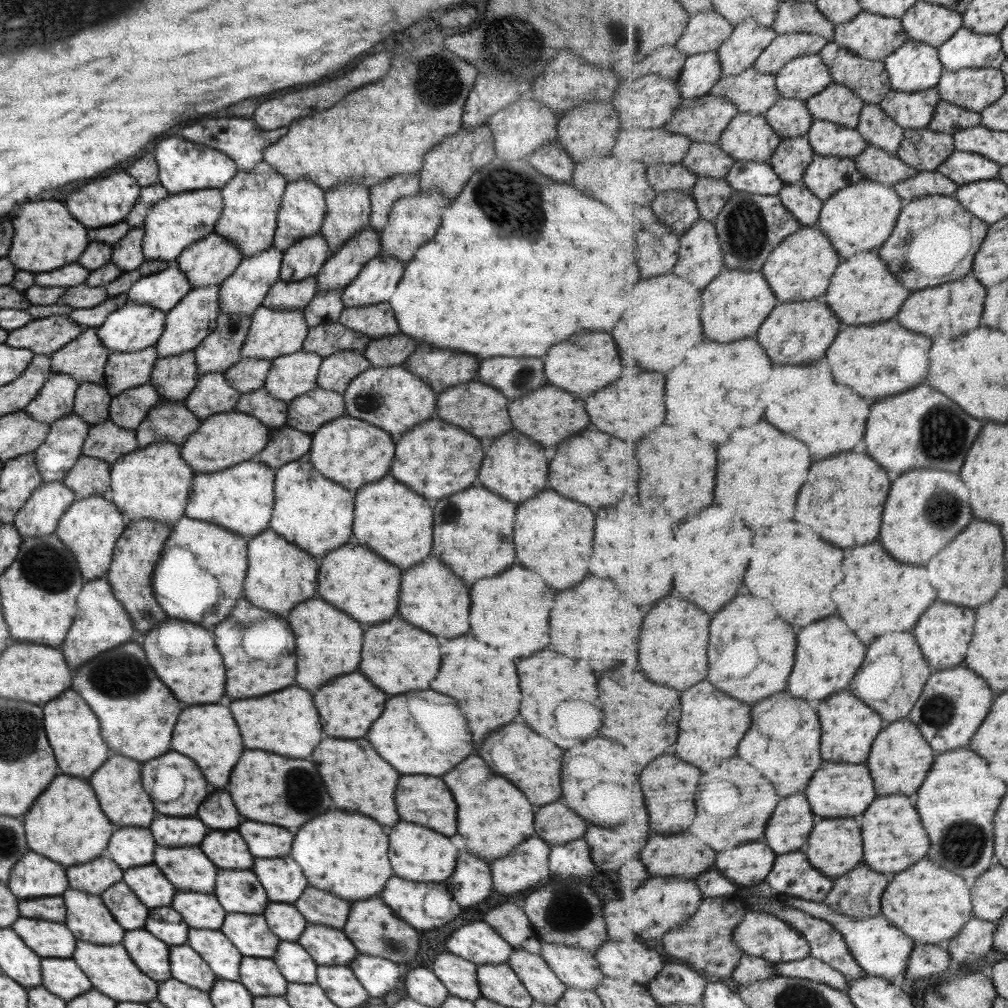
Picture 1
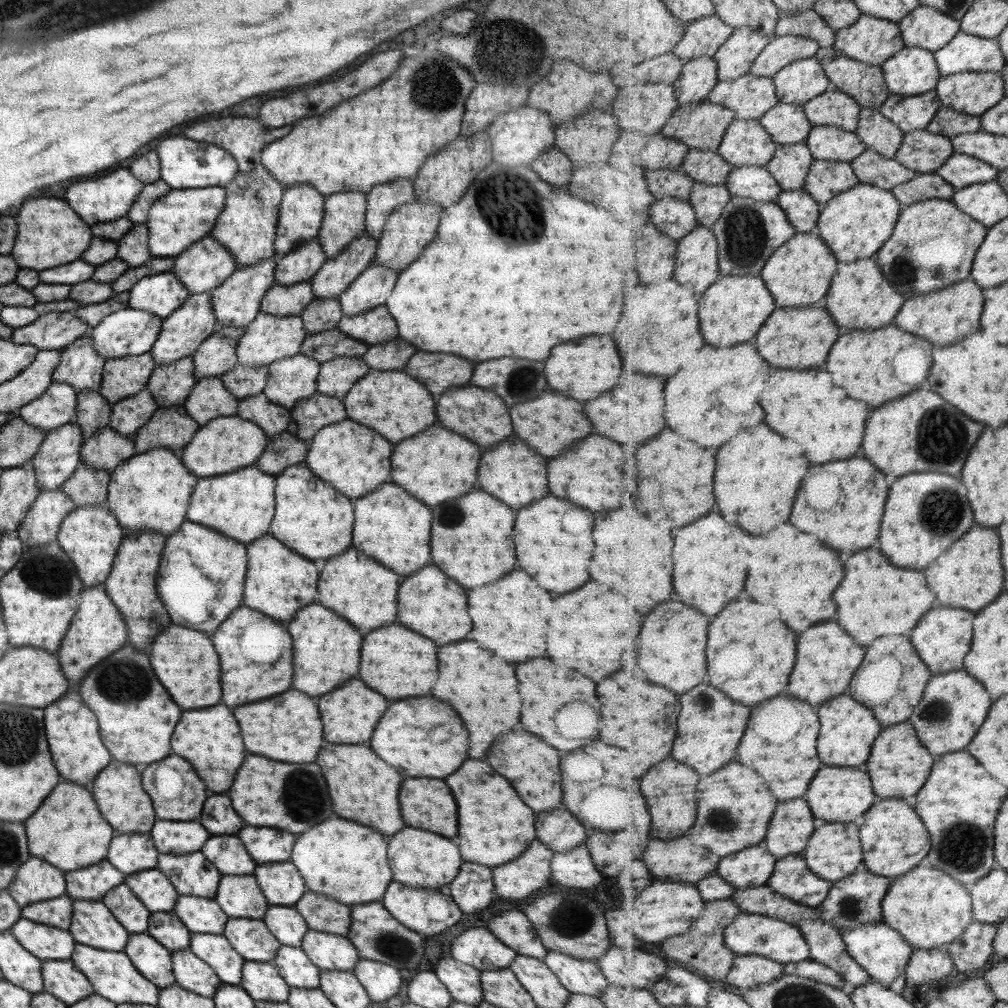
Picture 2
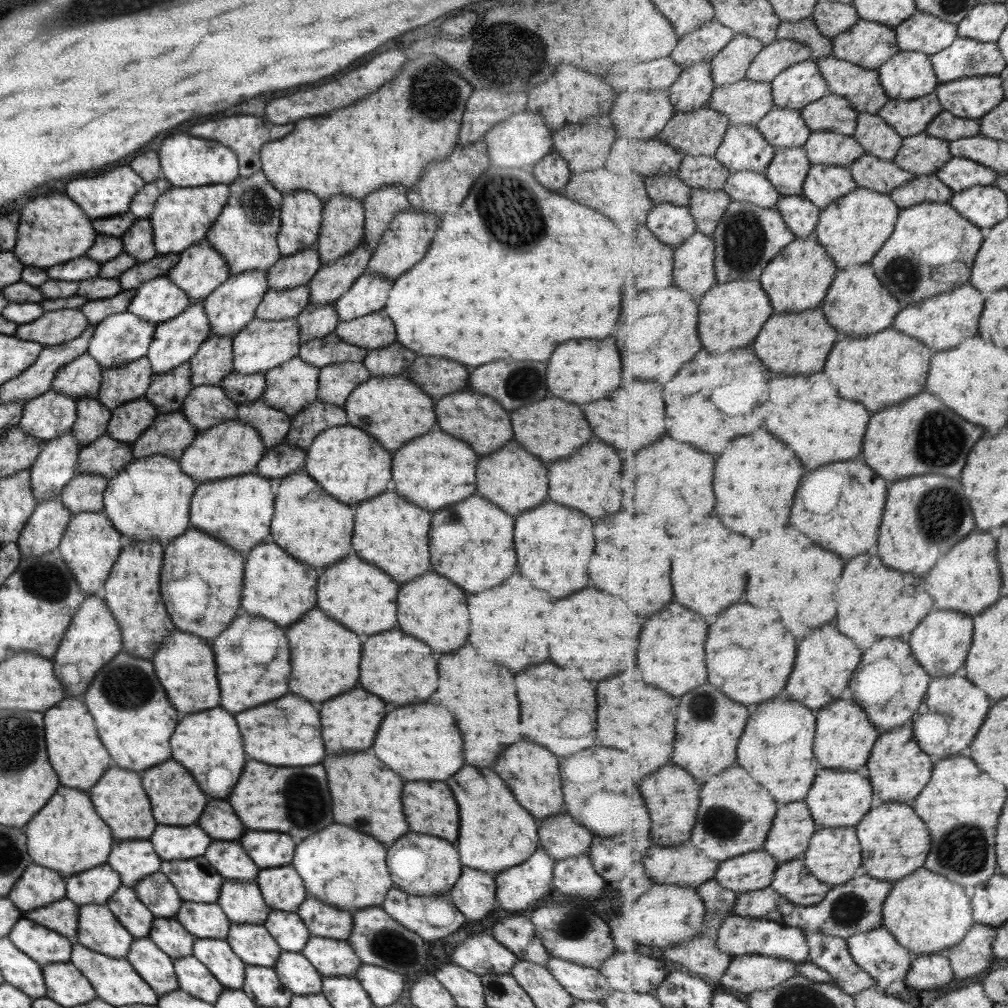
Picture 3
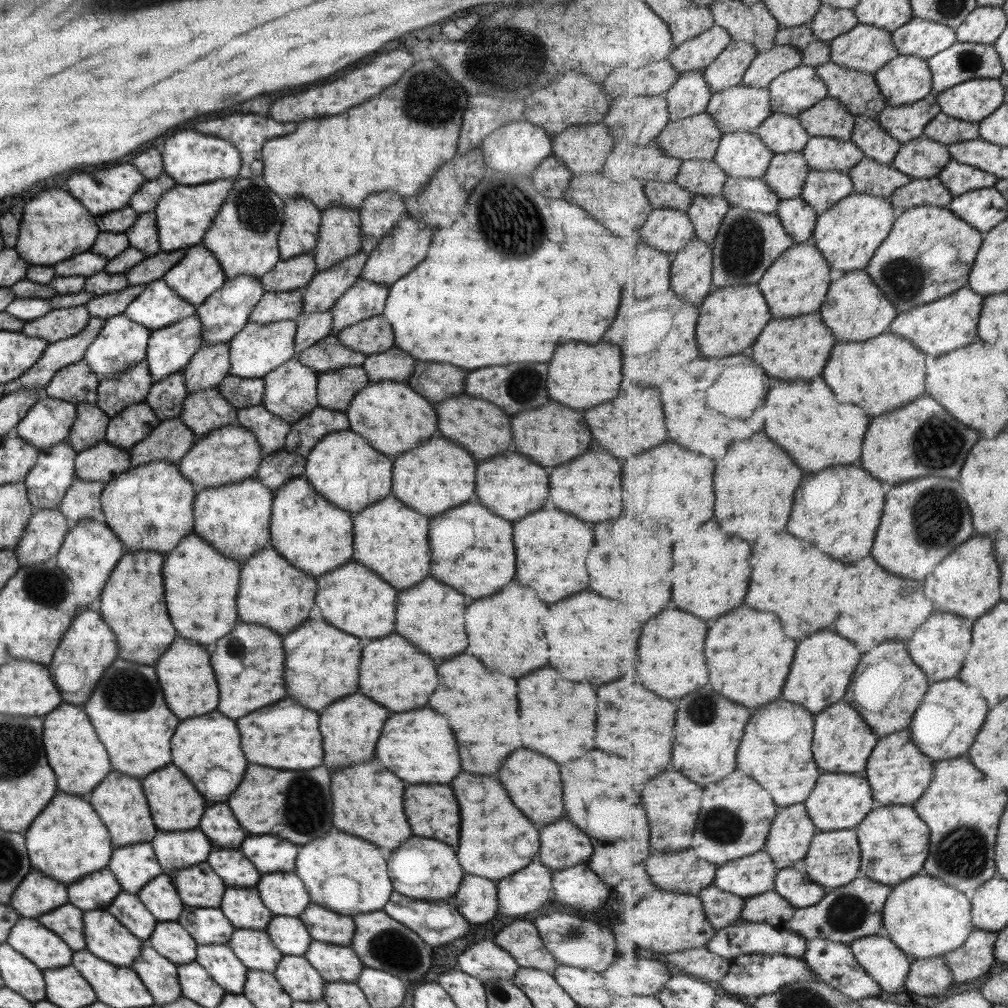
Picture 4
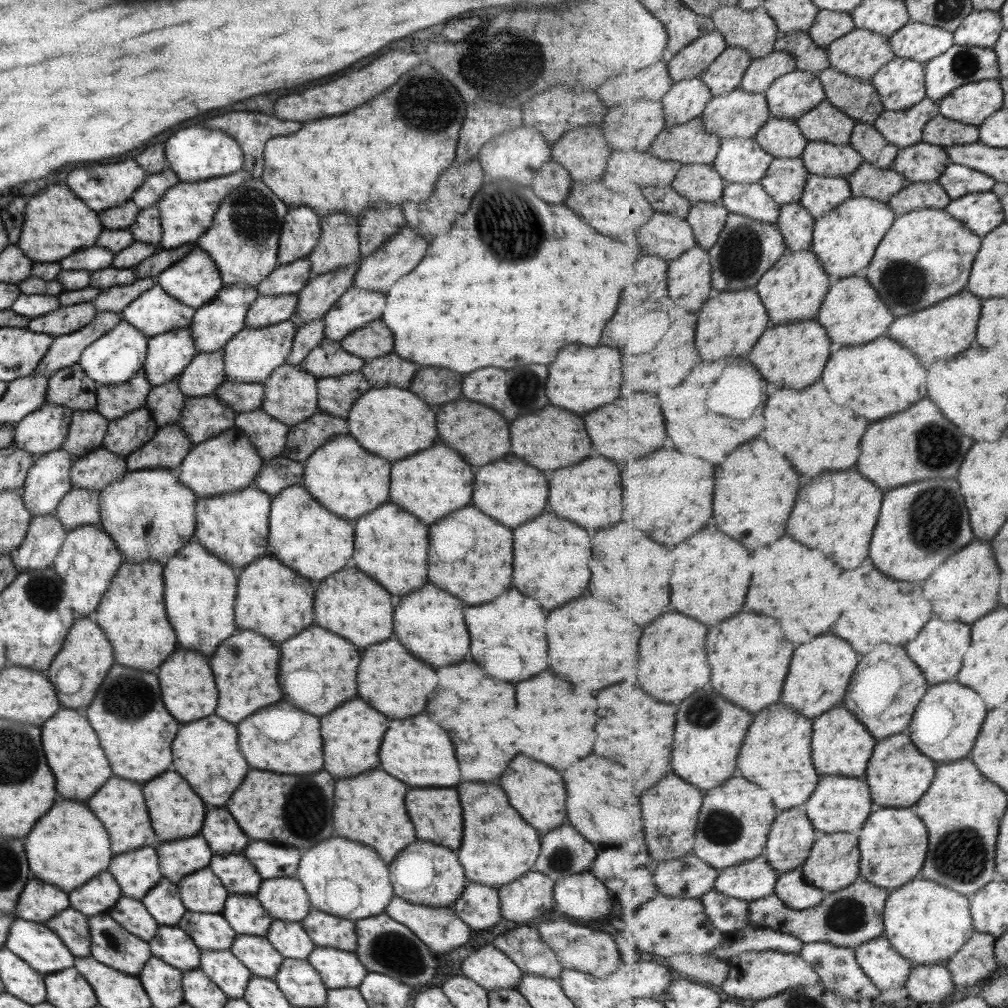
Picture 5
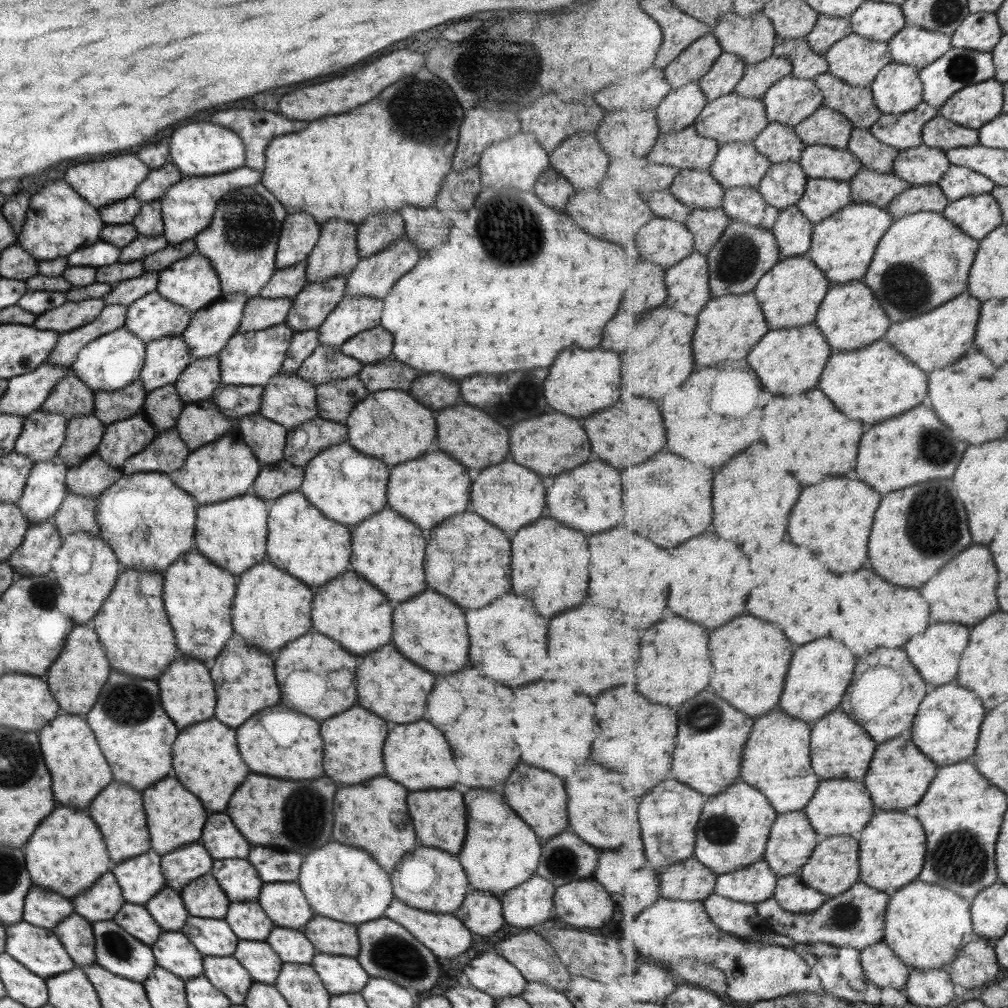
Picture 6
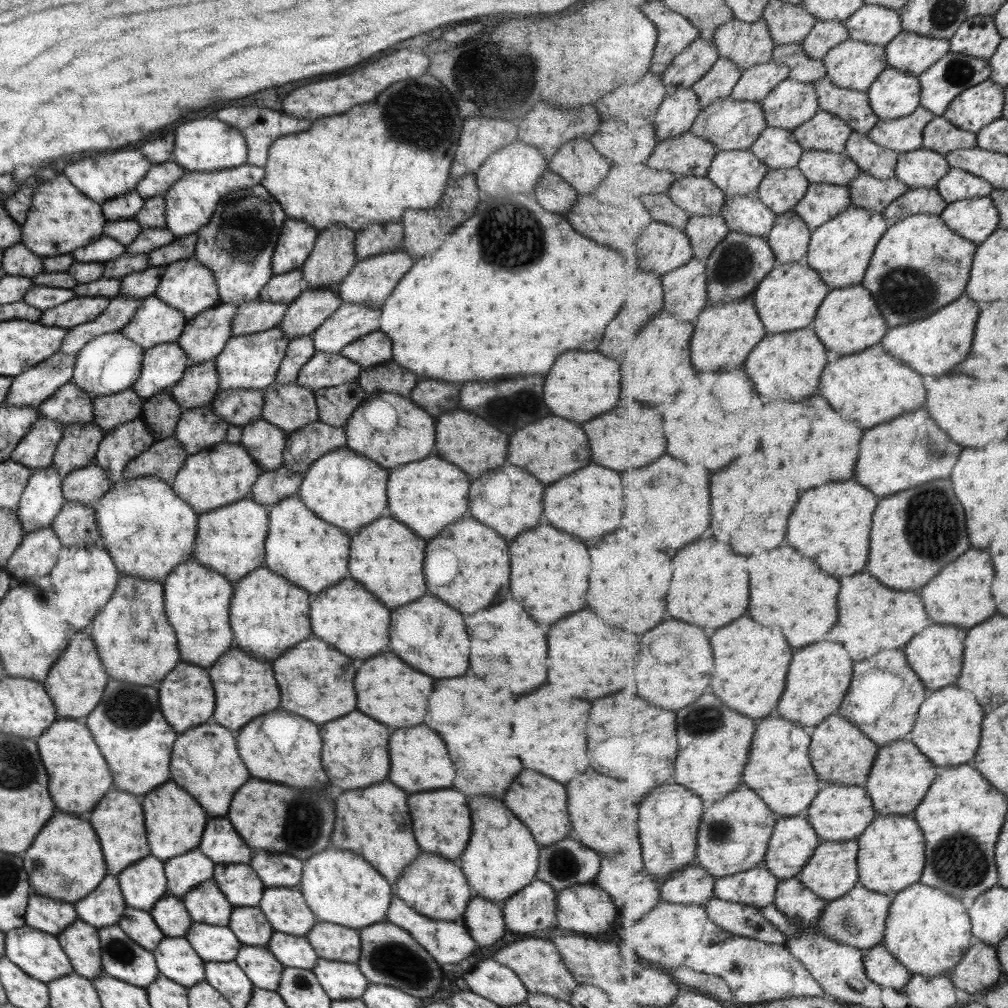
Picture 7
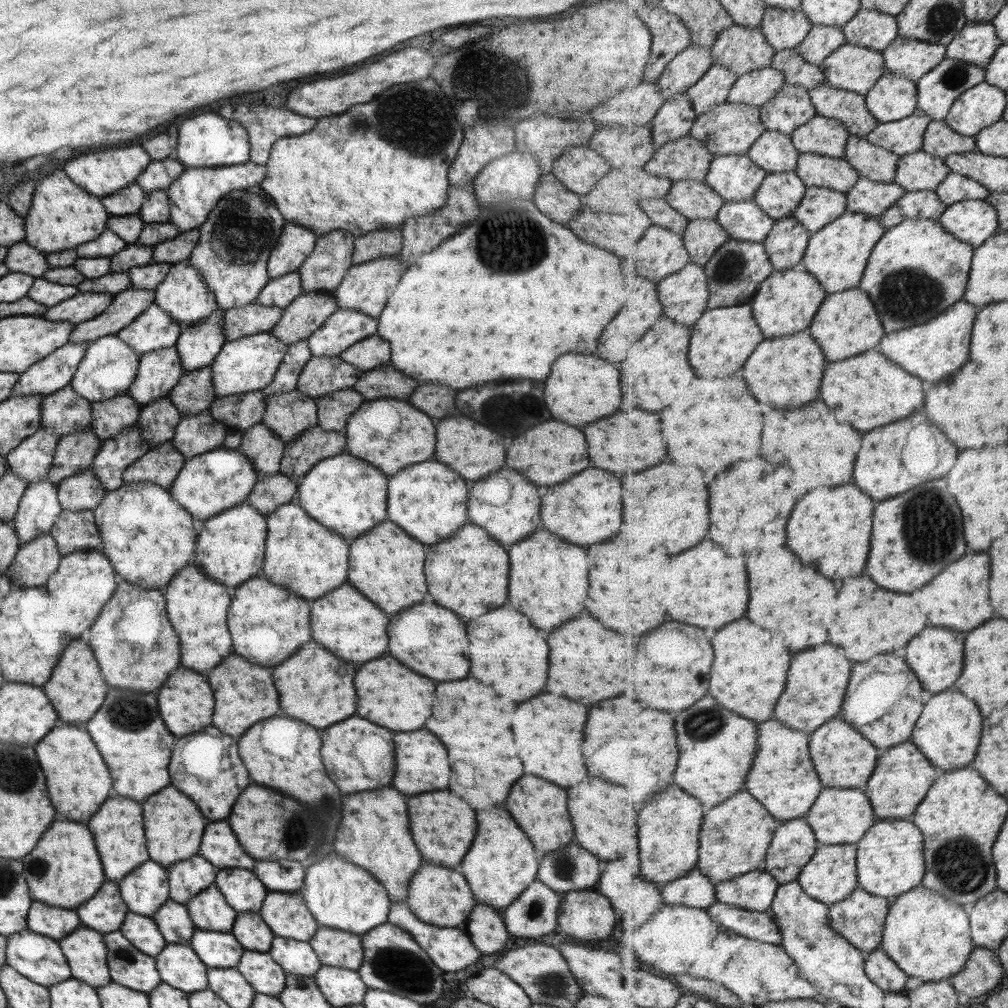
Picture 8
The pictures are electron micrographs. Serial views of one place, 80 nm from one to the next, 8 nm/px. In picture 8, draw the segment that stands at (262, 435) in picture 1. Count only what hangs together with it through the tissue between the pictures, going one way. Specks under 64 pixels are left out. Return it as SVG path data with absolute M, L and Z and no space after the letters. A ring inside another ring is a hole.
M221 447L187 459L169 487L168 493L193 520L203 523L208 518L245 502L257 481L246 456L237 449Z

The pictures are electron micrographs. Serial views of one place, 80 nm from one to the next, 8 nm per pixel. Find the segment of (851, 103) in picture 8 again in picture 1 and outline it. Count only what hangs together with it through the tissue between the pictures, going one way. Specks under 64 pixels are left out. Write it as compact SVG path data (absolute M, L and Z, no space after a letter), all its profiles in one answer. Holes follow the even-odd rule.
M835 41L819 54L830 67L834 82L851 87L866 104L880 104L893 89L884 60L861 58Z

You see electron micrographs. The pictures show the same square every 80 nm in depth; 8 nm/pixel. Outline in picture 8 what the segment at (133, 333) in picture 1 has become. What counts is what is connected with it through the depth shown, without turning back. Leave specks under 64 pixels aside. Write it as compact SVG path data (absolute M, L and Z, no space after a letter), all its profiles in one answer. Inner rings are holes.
M108 334L101 338L95 338L86 348L68 386L77 397L87 400L90 404L107 401L118 395L125 395L135 374L137 374L138 358L138 353L130 346L123 344L117 335Z

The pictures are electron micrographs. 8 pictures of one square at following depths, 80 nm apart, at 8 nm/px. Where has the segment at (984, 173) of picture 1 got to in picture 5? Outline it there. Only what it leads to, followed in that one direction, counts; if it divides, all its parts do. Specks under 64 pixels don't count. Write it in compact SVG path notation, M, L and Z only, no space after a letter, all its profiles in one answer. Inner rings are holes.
M952 161L938 182L943 185L952 199L957 199L966 194L993 190L994 186L998 184L995 178L990 175Z

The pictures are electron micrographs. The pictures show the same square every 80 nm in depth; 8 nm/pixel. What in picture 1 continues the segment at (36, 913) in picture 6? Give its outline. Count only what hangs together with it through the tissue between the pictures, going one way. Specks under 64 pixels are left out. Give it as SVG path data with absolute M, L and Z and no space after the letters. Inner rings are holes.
M26 850L9 873L7 889L15 898L62 896L68 883L65 869L42 855Z

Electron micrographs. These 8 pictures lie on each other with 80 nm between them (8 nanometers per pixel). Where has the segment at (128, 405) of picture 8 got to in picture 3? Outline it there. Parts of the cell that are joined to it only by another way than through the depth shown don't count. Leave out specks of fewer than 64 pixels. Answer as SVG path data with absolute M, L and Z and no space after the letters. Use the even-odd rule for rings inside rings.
M144 356L123 364L123 367L111 367L101 371L100 388L96 399L107 411L113 411L116 407L129 401L139 399L145 395L151 383L153 372L151 364Z

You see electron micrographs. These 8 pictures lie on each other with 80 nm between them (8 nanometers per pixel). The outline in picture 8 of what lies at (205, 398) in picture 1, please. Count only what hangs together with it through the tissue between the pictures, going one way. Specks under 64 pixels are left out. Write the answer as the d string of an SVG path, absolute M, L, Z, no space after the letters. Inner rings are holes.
M209 411L180 419L174 430L173 448L183 460L221 448L228 429L214 421Z

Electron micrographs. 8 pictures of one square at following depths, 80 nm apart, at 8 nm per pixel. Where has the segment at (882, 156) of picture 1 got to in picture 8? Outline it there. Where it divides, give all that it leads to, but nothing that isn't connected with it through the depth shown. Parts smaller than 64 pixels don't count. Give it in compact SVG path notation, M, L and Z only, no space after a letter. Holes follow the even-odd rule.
M861 176L858 184L847 193L847 211L862 212L880 218L887 209L906 194L907 190L900 184L873 182Z

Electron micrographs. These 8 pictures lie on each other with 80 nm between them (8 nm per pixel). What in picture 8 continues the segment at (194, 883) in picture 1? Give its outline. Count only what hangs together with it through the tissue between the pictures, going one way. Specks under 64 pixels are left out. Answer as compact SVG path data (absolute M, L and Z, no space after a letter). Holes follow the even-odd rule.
M215 884L195 895L185 904L185 908L195 928L225 934L231 932L236 913L215 889Z

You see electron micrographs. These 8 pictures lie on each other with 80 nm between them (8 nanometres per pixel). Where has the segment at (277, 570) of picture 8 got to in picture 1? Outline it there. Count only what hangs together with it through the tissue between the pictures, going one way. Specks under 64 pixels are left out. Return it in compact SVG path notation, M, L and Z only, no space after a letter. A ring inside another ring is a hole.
M305 458L284 463L274 472L274 502L268 528L299 550L322 558L330 550L343 546L347 540L352 541L353 497L342 486L323 478Z

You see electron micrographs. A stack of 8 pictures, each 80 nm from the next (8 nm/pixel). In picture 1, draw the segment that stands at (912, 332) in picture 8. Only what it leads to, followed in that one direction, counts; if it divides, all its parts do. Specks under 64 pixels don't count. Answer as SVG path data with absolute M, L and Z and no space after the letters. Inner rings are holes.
M973 274L961 280L914 292L915 294L903 303L902 309L897 314L898 321L909 330L927 335L929 338L939 336L955 338L962 333L978 329L982 324L987 288Z

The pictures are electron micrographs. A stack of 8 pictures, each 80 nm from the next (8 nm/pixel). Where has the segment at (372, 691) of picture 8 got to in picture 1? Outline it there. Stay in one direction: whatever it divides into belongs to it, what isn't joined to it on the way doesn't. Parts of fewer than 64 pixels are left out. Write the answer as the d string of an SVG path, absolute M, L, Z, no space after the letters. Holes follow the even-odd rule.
M401 618L375 624L363 634L363 650L359 672L385 694L403 694L413 690L427 690L429 682L439 670L439 646L433 636L409 626Z

